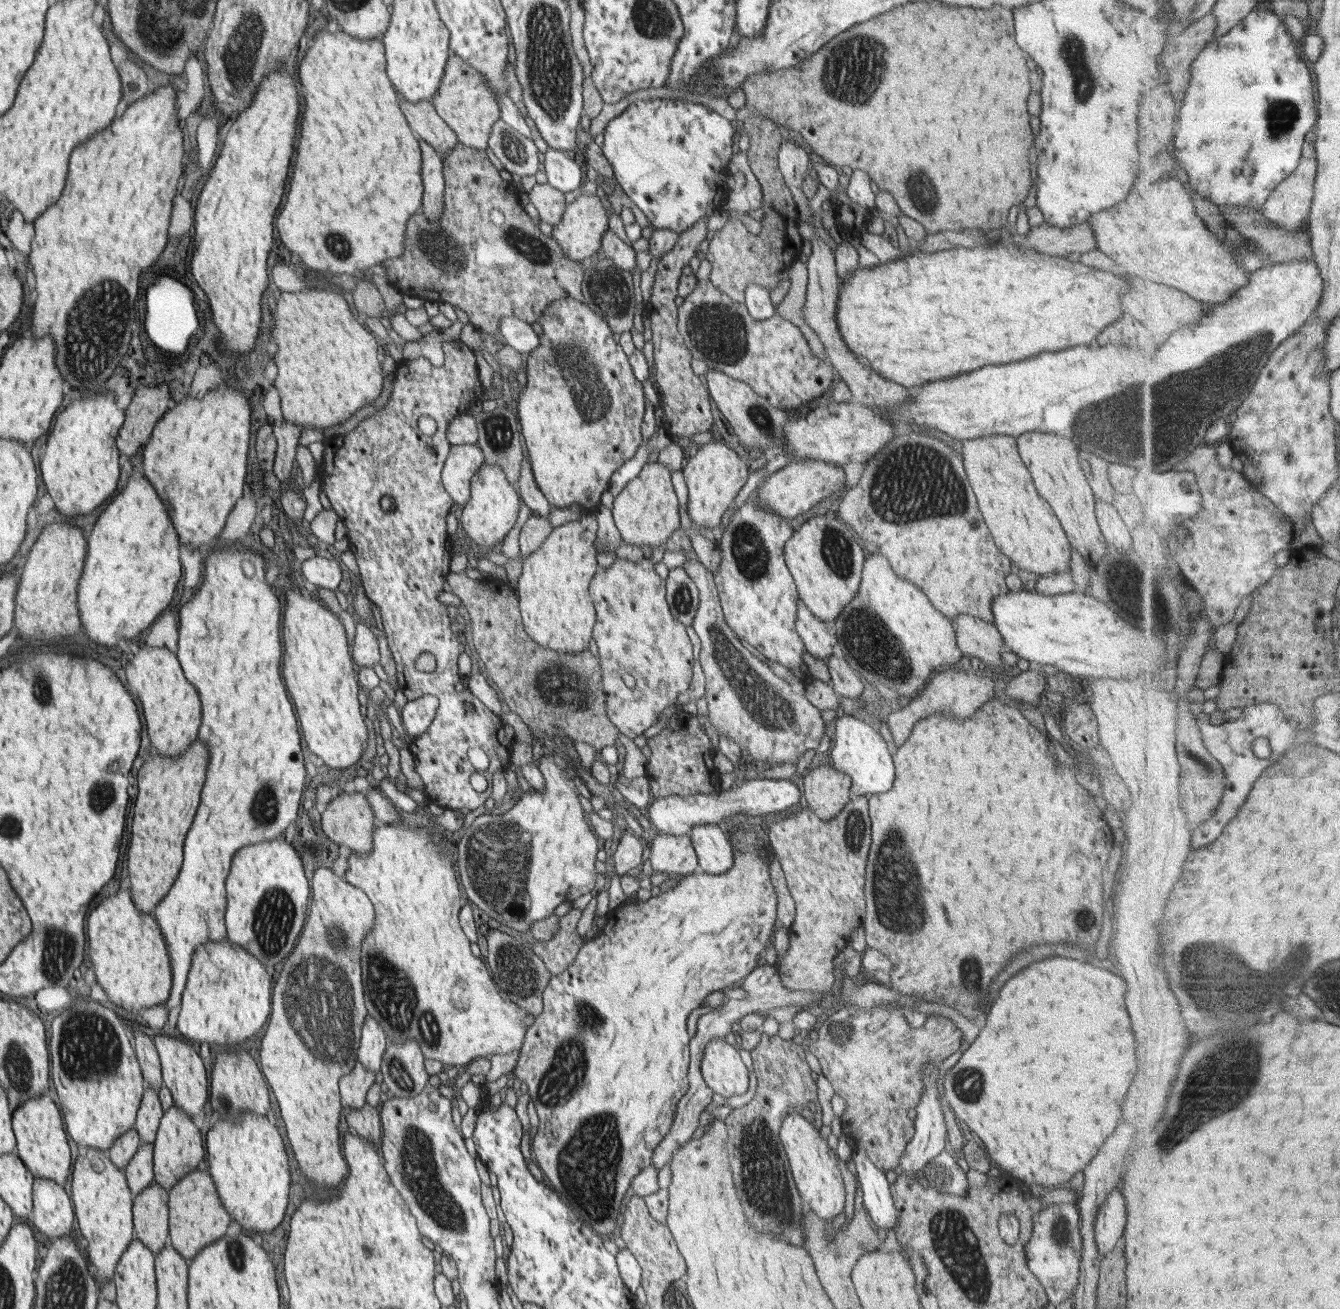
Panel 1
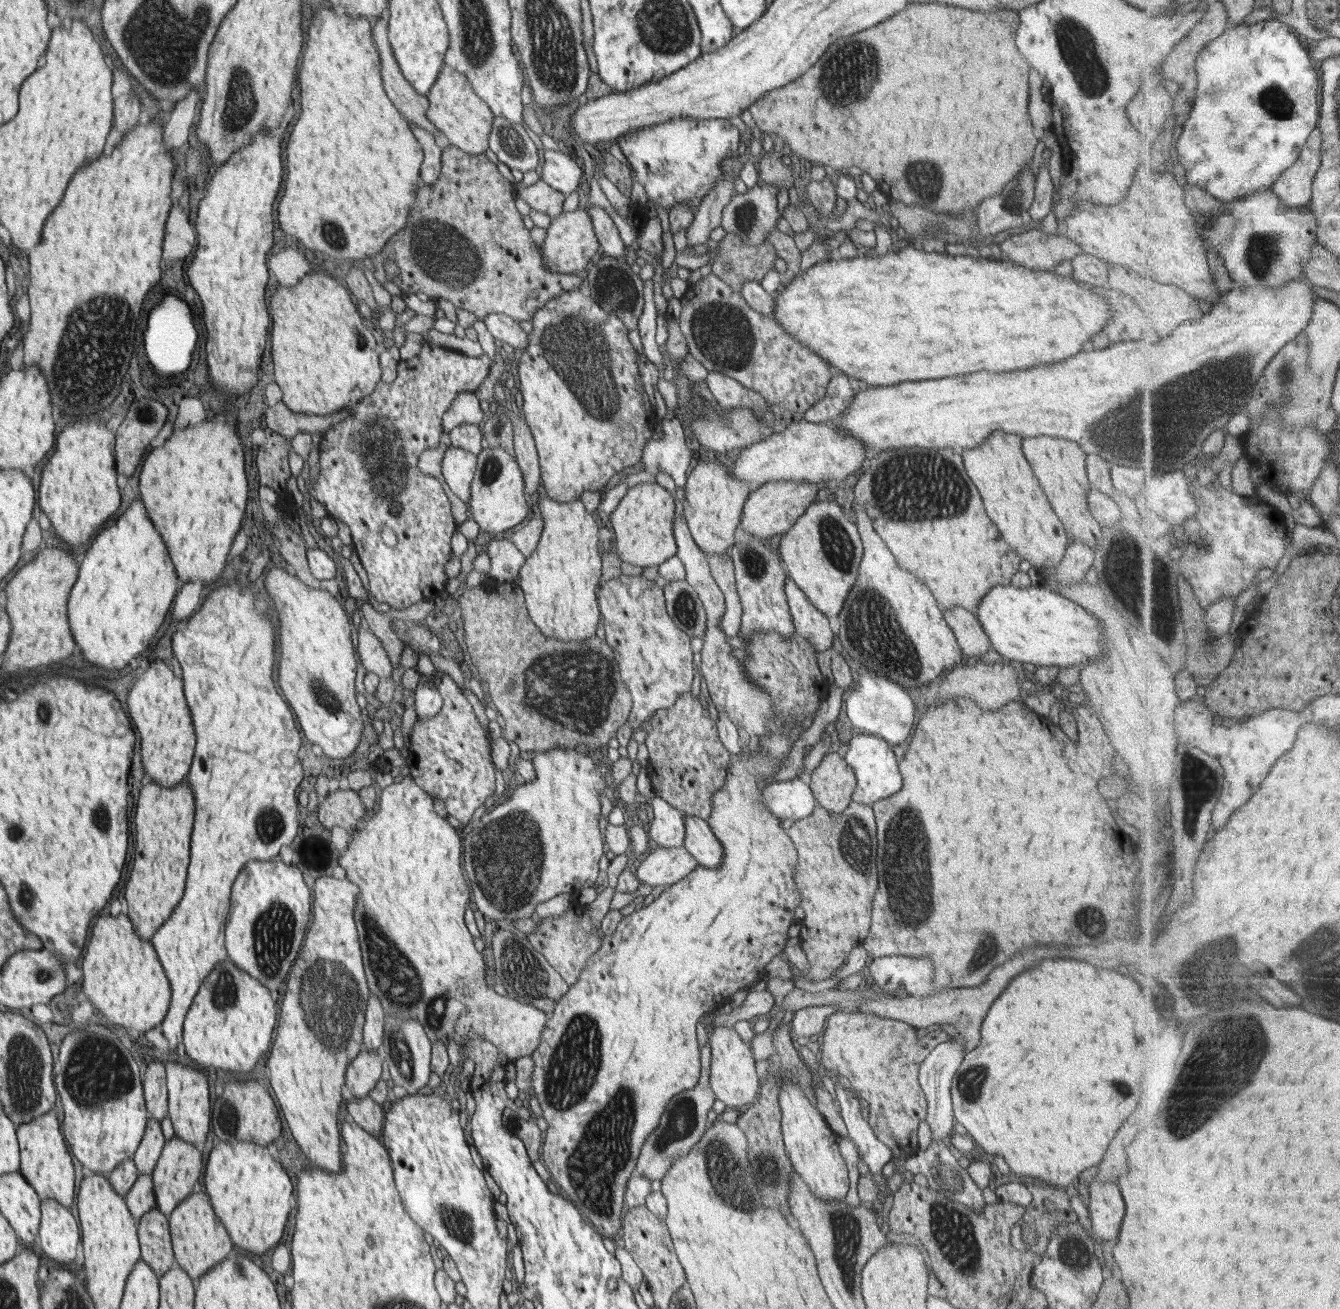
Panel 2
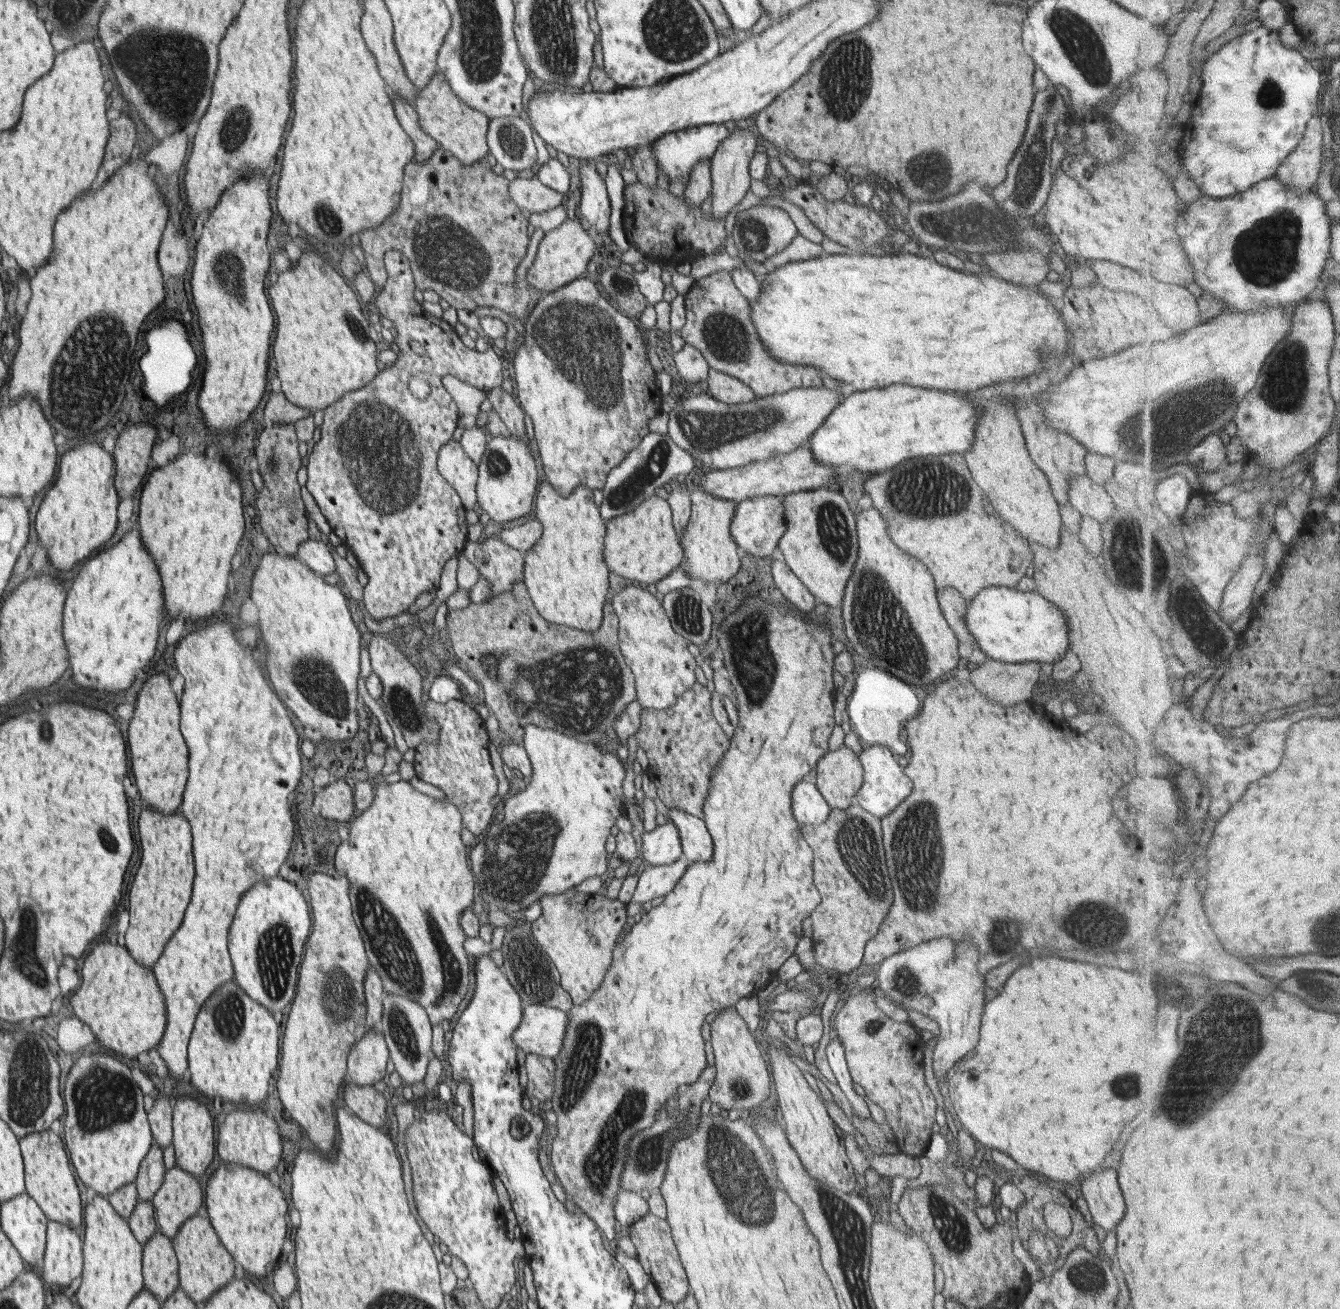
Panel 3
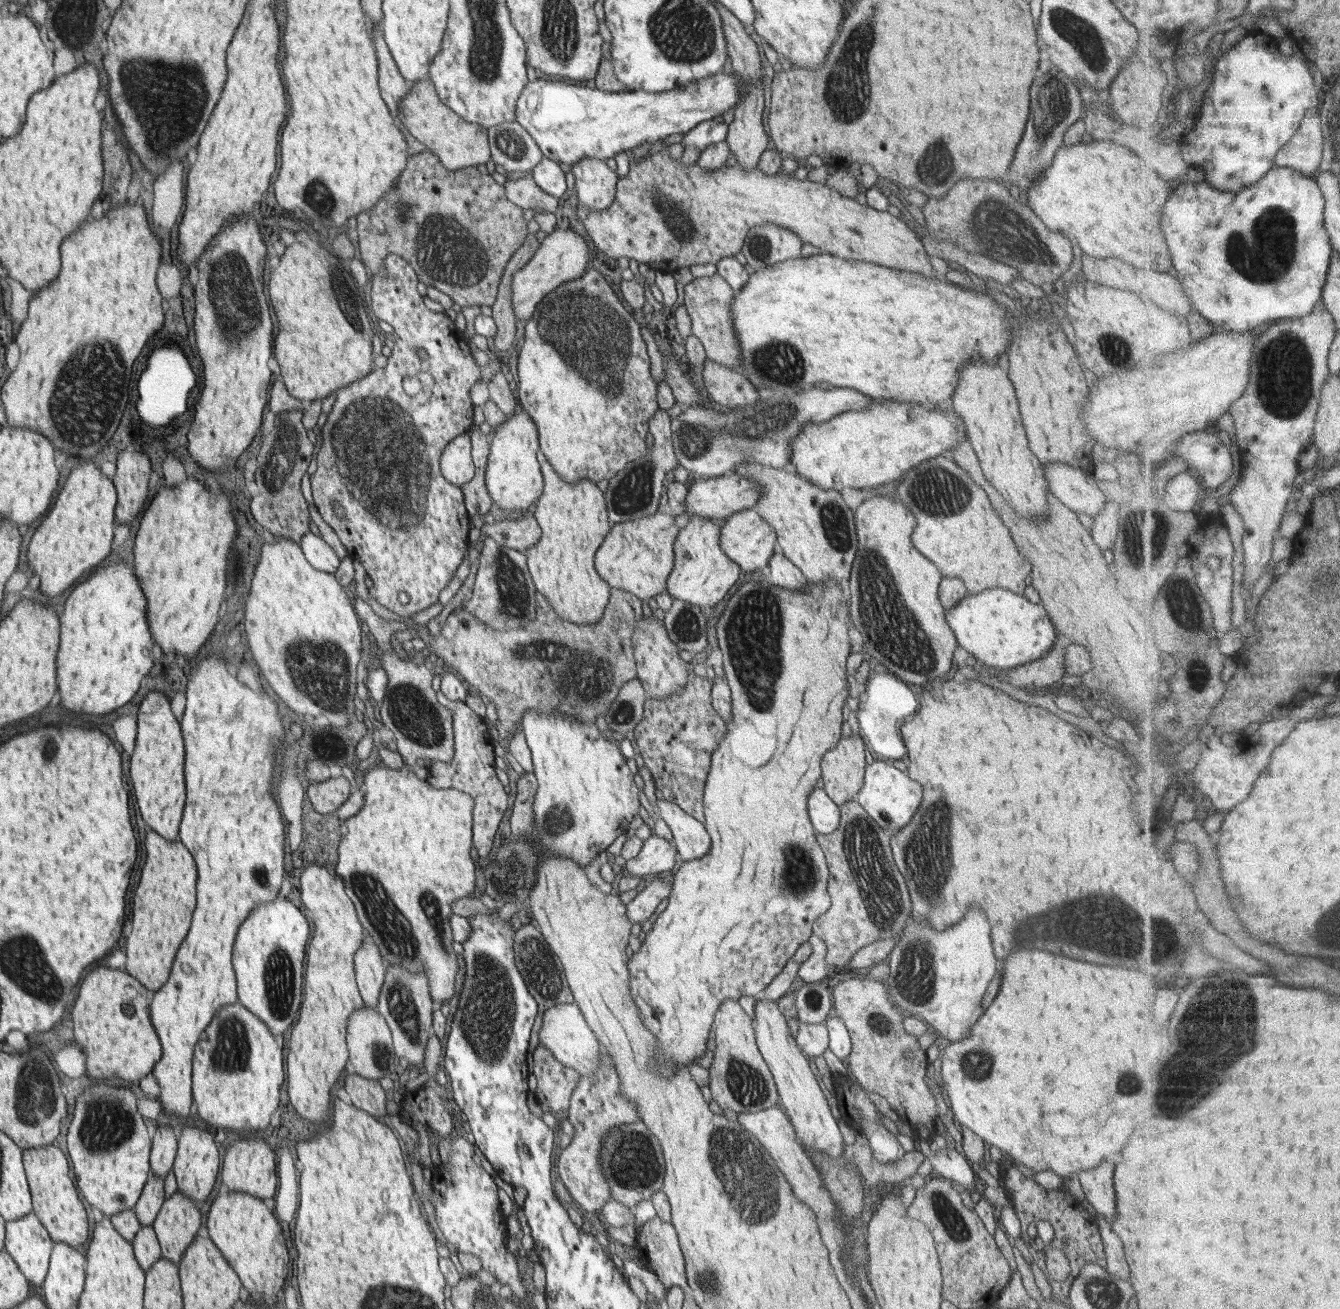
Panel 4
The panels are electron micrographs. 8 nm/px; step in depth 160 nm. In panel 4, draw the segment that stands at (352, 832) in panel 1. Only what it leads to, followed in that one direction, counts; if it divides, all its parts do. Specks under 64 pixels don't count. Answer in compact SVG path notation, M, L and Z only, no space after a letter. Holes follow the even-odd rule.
M343 776L323 782L307 781L305 787L310 804L319 813L336 812L350 796L350 783Z

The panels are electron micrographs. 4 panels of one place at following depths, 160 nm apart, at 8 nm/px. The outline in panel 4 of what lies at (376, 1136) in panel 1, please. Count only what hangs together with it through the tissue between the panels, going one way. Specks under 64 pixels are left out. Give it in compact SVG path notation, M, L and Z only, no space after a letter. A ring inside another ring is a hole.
M350 1072L346 1076L345 1090L350 1095L353 1106L364 1110L367 1114L386 1120L386 1103L390 1095L382 1089L379 1080L362 1078Z

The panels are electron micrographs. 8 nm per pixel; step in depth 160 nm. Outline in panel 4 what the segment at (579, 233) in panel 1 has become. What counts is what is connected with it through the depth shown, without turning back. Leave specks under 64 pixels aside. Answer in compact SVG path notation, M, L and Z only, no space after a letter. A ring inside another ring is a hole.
M556 229L536 249L534 256L512 275L511 301L515 317L520 322L529 321L538 303L562 283L580 278L591 260L592 247L580 235L571 230Z

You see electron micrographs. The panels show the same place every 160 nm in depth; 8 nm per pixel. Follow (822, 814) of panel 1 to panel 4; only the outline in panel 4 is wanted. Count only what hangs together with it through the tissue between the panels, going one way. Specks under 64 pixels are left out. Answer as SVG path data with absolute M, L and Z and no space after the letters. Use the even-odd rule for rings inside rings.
M861 735L842 736L822 759L822 782L826 794L840 807L856 800L865 781L866 742Z

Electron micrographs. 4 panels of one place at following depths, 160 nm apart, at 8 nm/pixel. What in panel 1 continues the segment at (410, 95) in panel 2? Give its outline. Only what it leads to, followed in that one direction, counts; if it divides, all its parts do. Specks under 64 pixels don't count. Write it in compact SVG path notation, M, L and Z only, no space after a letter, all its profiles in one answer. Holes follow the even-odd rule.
M402 97L398 98L400 109L419 140L424 140L442 158L454 150L454 146L459 143L458 137L436 113L431 101L413 103Z

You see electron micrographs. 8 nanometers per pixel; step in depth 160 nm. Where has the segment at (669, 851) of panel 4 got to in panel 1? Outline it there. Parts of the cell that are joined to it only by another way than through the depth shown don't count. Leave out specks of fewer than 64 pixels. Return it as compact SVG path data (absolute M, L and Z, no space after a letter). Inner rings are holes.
M739 779L728 790L721 790L718 794L693 794L692 796L668 796L653 798L648 808L648 818L656 833L682 836L689 834L692 827L700 824L716 825L722 818L736 816L739 812L746 813L752 818L768 818L774 814L796 806L800 802L798 785L790 779Z

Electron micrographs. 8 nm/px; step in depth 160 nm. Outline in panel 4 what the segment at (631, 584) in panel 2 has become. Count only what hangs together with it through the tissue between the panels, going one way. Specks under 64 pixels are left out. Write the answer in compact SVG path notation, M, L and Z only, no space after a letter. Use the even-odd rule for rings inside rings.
M649 610L639 618L636 629L632 633L632 647L637 666L637 678L642 683L646 697L660 700L670 698L672 693L677 693L686 684L692 664L680 658L680 649L670 641L664 622L654 619Z

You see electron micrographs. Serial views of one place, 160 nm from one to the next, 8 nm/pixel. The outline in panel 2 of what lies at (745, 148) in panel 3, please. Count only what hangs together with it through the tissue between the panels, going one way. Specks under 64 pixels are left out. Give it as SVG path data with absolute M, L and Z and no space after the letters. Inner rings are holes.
M739 156L724 160L721 175L713 189L708 191L708 194L700 201L694 219L687 229L688 246L686 250L692 249L698 244L706 244L709 242L711 233L720 229L724 207L732 202L732 197L736 193L734 176L739 174L742 167Z

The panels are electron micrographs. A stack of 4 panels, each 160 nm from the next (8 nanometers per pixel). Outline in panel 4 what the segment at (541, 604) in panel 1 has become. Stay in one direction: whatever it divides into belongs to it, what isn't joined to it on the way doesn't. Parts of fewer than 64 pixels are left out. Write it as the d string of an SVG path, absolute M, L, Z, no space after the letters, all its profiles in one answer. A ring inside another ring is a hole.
M540 450L537 454L538 462L543 474L543 493L535 502L533 516L541 528L539 541L525 550L529 574L534 582L536 591L546 598L552 610L556 611L564 620L576 622L576 625L595 625L603 617L608 605L611 587L598 575L595 568L595 554L610 532L610 522L605 493L594 481L587 478L575 483L564 482L560 475L548 462L545 454Z

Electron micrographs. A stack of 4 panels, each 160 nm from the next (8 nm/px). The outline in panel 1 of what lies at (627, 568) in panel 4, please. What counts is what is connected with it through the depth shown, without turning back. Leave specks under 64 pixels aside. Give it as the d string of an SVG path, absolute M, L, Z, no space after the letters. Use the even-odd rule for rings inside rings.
M646 463L642 471L616 496L611 511L625 544L655 549L661 544L671 543L673 532L680 526L680 502L671 481L671 472L662 463Z

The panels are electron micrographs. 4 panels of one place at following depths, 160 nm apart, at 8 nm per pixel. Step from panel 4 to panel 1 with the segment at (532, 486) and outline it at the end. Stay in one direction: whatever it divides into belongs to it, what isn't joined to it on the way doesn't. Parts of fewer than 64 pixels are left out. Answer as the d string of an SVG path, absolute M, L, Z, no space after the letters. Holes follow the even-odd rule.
M484 463L471 478L471 497L465 503L462 515L459 520L459 527L468 538L468 541L474 540L473 546L494 546L512 530L512 527L518 520L518 513L521 507L521 497L518 490L511 484L501 466Z

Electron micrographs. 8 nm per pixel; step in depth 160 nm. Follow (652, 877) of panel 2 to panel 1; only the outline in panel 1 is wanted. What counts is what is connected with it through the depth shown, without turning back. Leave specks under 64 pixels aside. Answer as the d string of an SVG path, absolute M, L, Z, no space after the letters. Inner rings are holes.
M656 833L651 846L649 861L654 872L681 877L699 871L697 855L688 834Z

